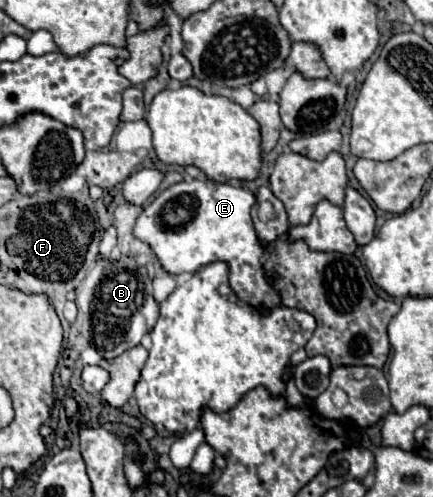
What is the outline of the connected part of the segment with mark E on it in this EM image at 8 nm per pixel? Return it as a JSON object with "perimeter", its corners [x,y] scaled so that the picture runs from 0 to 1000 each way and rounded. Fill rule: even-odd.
{"perimeter":[[[413,366],[376,382],[316,439],[307,475],[335,487],[363,515],[372,539],[390,551],[455,547],[487,527],[520,527],[529,535],[533,584],[594,628],[612,632],[649,616],[649,592],[630,579],[626,559],[612,551],[603,515],[612,495],[594,479],[580,443],[580,414],[589,390],[566,378],[501,366]]]}

